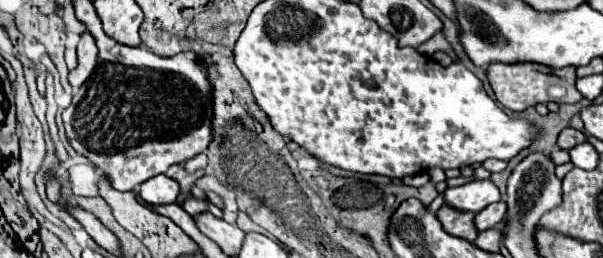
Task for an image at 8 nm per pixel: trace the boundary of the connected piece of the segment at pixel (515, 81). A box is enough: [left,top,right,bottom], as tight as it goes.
[487,62,583,112]

